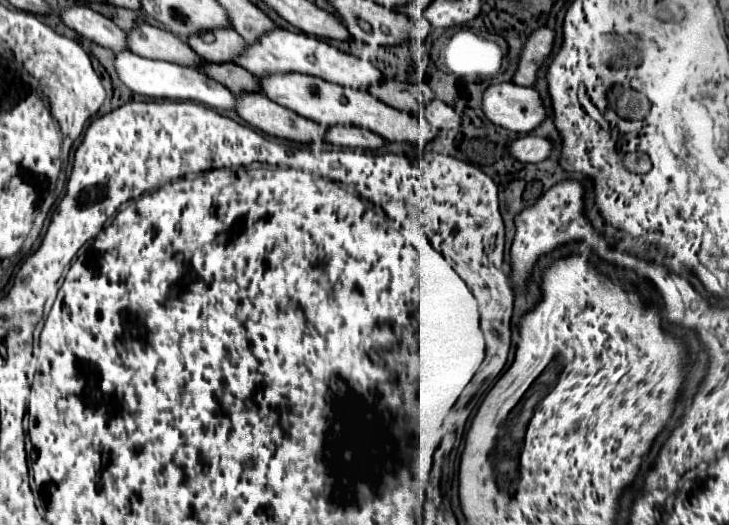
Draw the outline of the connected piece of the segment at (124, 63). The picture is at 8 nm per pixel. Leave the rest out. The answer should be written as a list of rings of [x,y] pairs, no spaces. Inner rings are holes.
[[[128,51],[116,55],[114,67],[122,83],[140,95],[158,97],[158,99],[176,99],[176,101],[198,101],[198,103],[206,103],[212,109],[224,109],[224,111],[232,111],[236,107],[234,93],[198,69],[178,67],[174,63],[146,59],[146,57],[128,53]]]

